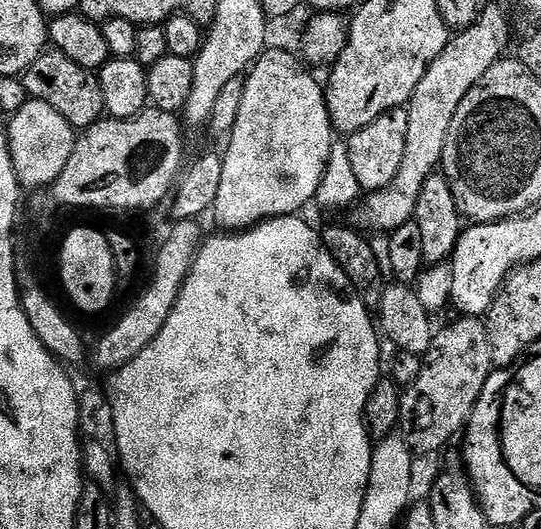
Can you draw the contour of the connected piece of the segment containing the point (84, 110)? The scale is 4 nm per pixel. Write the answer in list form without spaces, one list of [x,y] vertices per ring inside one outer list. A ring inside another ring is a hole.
[[[57,48],[47,49],[46,53],[38,57],[36,64],[26,69],[20,79],[31,99],[43,101],[56,108],[73,127],[89,128],[103,121],[106,105],[97,73],[85,70]]]

